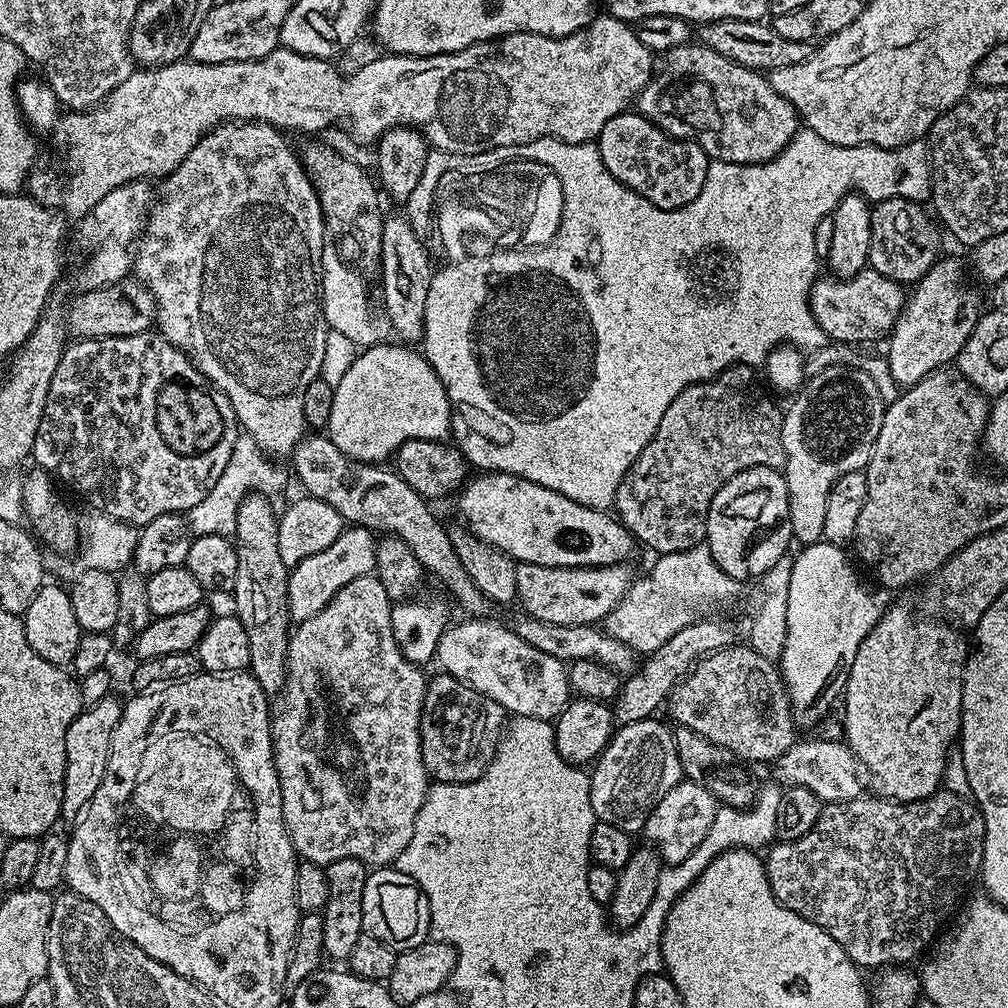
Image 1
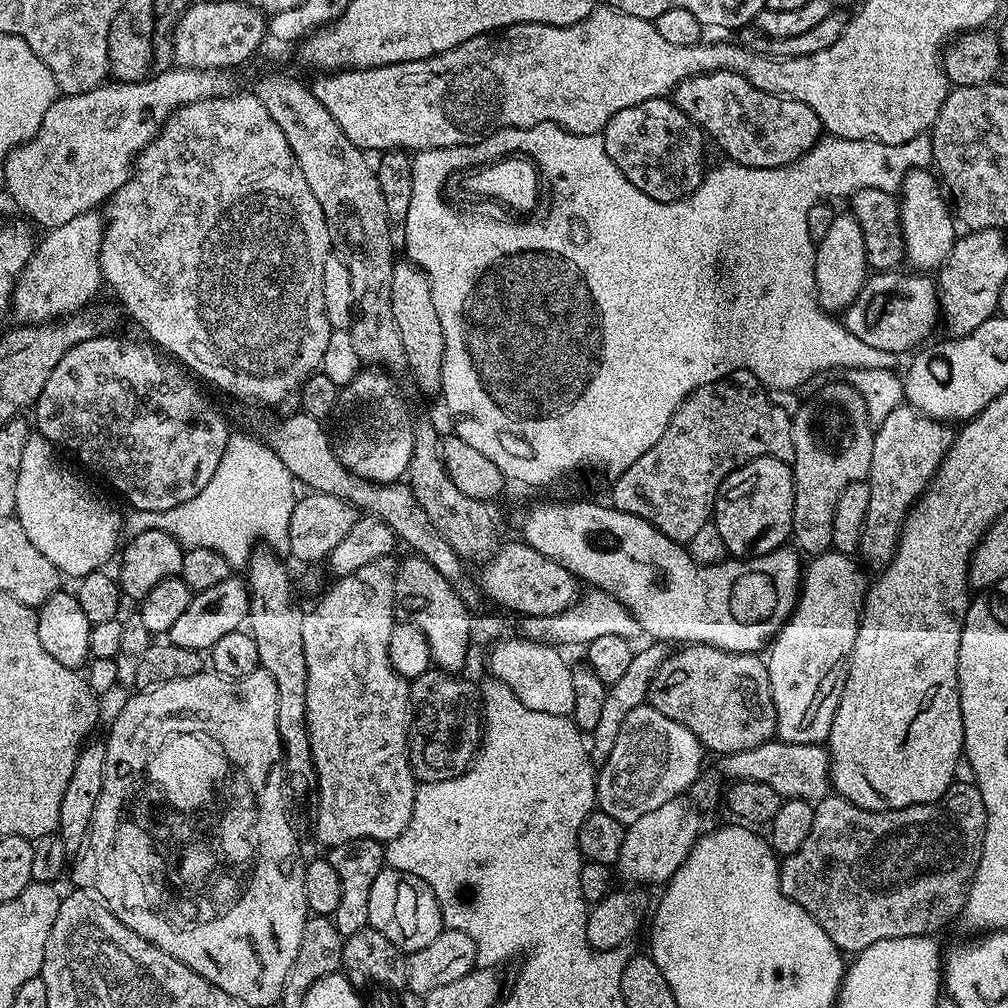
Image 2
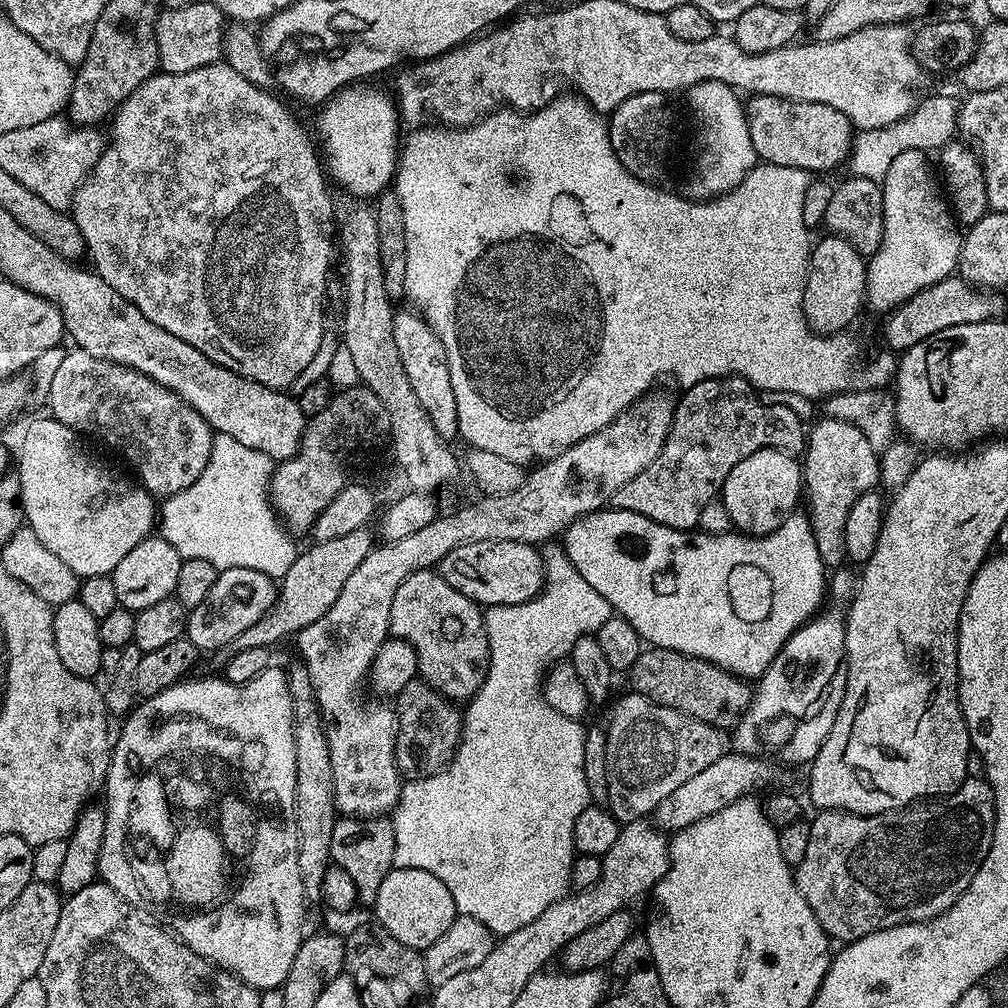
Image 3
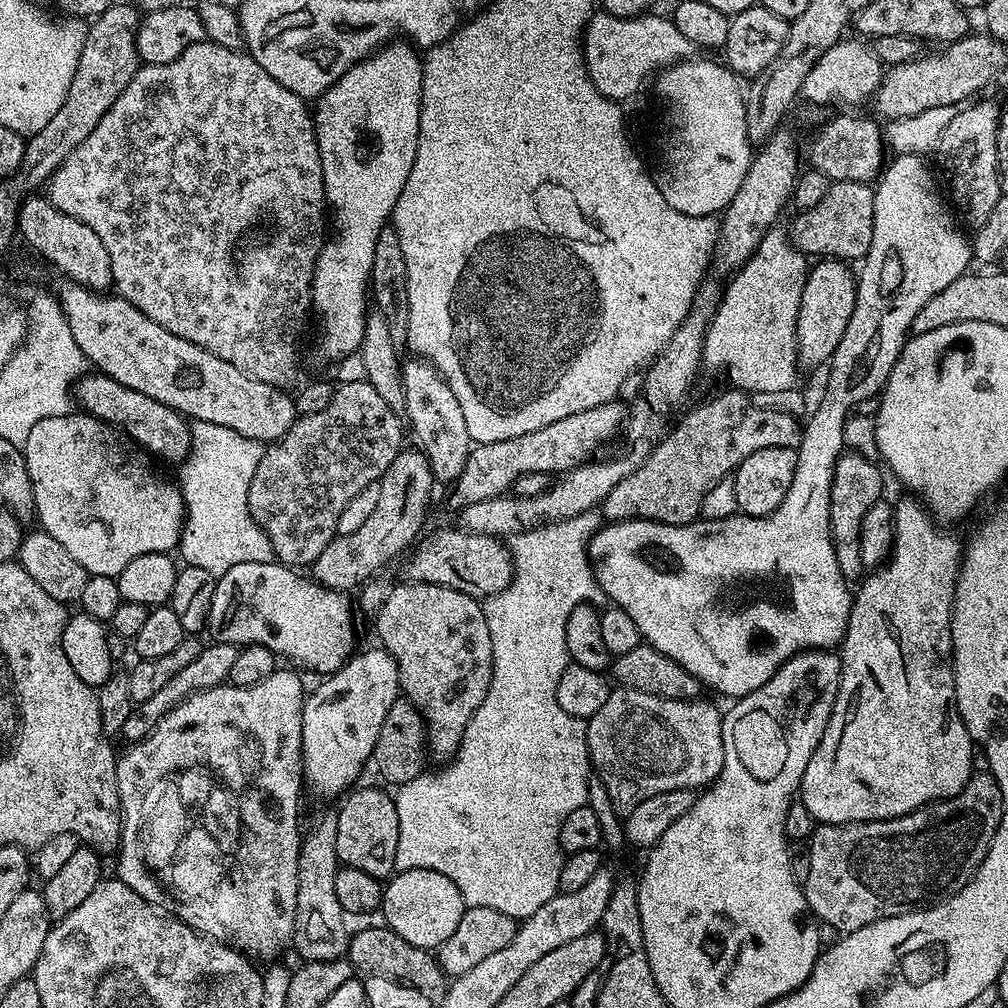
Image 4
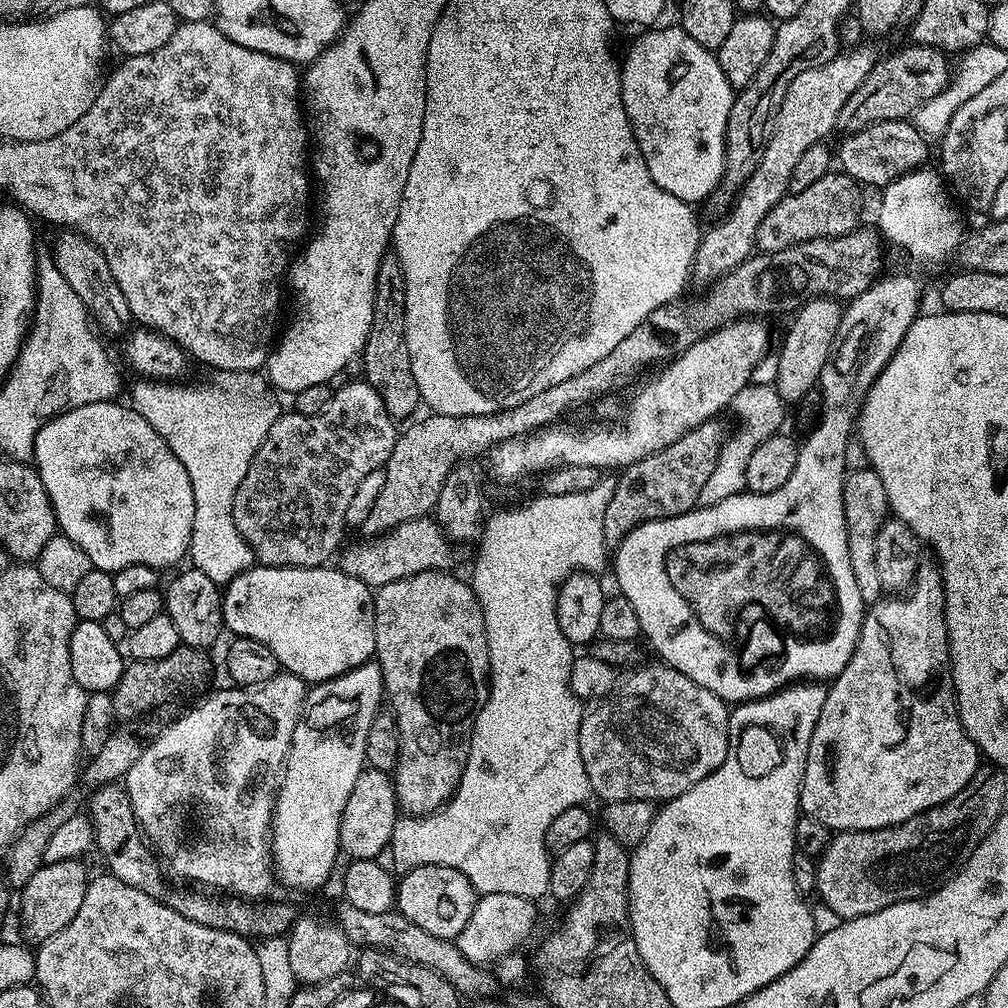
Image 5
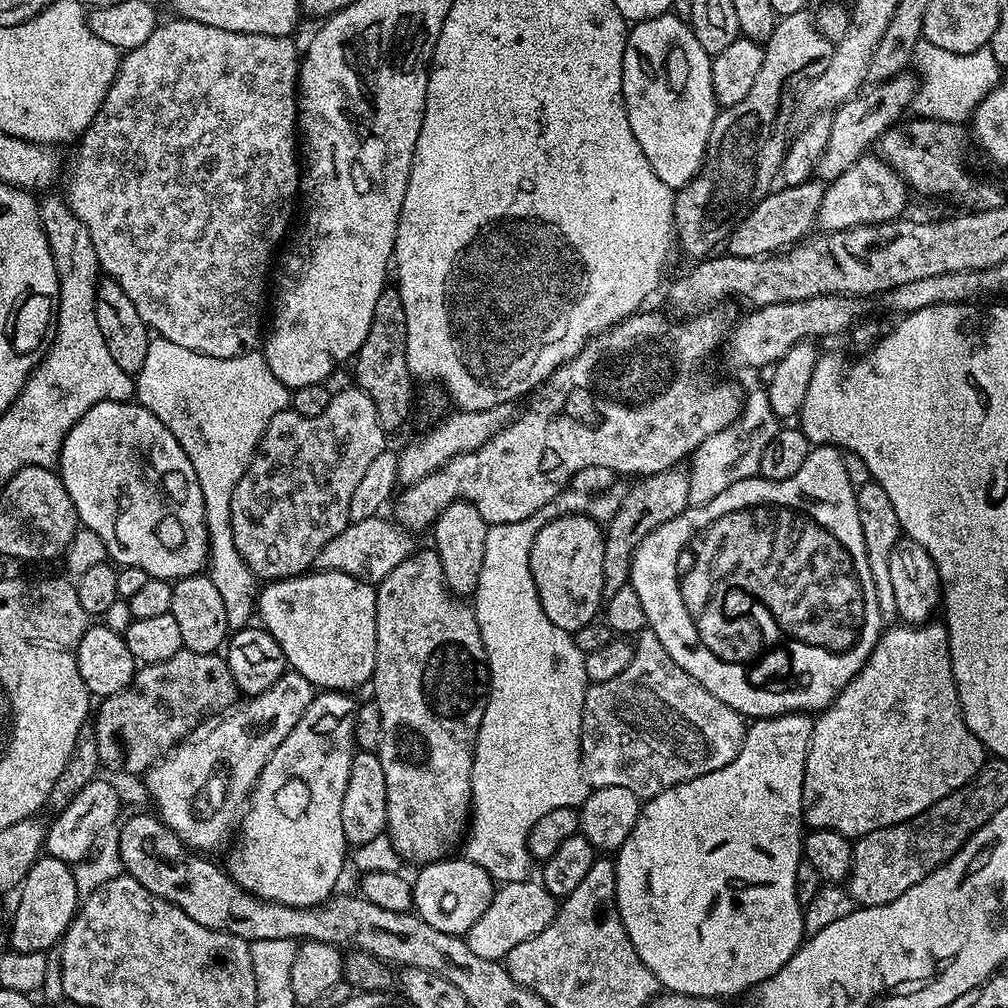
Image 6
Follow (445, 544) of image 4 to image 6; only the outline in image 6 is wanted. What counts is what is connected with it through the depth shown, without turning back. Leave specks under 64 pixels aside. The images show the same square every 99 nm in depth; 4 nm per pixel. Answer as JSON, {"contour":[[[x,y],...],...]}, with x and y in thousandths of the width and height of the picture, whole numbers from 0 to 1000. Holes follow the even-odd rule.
{"contour":[[[375,511],[345,519],[335,534],[327,534],[327,538],[319,542],[313,563],[317,565],[339,565],[370,581],[376,579],[383,573],[383,569],[387,569],[387,565],[391,565],[391,562],[395,562],[395,558],[408,552],[415,544],[405,525],[393,519],[392,515],[381,515],[380,511]]]}

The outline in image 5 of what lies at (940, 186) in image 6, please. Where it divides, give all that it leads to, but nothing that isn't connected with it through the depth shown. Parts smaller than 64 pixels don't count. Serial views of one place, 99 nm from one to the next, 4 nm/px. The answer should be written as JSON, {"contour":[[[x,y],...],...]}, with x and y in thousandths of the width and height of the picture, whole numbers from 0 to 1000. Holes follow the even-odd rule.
{"contour":[[[880,119],[859,125],[850,131],[840,132],[831,147],[831,163],[843,178],[850,184],[866,183],[869,188],[875,188],[885,179],[890,179],[895,173],[916,167],[922,162],[922,140],[908,122],[901,119]]]}

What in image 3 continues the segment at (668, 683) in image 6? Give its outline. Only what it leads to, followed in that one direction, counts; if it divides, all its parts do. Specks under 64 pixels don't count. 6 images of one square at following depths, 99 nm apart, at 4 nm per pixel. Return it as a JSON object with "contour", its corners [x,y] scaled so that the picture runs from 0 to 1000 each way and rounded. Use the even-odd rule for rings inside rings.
{"contour":[[[624,686],[623,690],[616,692],[608,702],[607,711],[601,717],[601,760],[603,761],[603,796],[602,803],[616,815],[637,813],[650,807],[652,800],[661,792],[661,788],[669,788],[677,776],[685,776],[688,768],[696,768],[704,756],[708,756],[716,748],[714,742],[715,727],[706,719],[692,712],[685,712],[668,702],[645,696],[640,690]]]}

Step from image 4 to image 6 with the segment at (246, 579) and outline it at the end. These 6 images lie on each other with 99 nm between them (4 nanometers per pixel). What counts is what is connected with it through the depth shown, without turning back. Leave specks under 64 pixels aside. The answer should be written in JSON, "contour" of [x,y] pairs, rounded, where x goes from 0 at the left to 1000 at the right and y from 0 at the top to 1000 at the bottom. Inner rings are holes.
{"contour":[[[310,565],[300,571],[290,571],[286,575],[272,575],[263,578],[256,587],[256,615],[267,629],[280,641],[285,662],[291,667],[300,669],[311,681],[317,685],[353,685],[356,679],[364,680],[369,674],[373,656],[373,585],[363,575],[356,575],[339,565]]]}

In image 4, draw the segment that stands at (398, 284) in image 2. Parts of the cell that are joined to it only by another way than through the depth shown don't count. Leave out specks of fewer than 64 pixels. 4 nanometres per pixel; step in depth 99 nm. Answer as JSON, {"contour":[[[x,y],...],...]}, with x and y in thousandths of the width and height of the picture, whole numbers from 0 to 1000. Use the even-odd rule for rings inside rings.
{"contour":[[[408,355],[400,358],[399,374],[401,377],[401,411],[405,418],[408,430],[413,431],[418,447],[421,449],[428,462],[432,477],[451,479],[461,464],[462,454],[468,445],[465,427],[462,424],[462,415],[459,414],[458,403],[454,395],[441,379],[440,373],[435,366],[430,365],[420,355]]]}

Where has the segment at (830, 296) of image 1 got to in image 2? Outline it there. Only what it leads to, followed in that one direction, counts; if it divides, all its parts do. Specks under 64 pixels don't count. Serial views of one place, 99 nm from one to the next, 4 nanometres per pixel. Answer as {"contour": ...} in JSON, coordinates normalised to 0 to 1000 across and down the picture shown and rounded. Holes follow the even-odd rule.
{"contour":[[[873,268],[862,273],[857,280],[855,296],[844,302],[835,312],[835,320],[841,324],[843,331],[855,335],[855,339],[860,339],[862,343],[867,343],[870,347],[896,351],[896,349],[904,350],[912,346],[920,338],[917,336],[928,327],[929,321],[931,325],[934,320],[933,291],[930,290],[928,277],[924,273],[905,273],[909,274],[900,274],[897,268]]]}

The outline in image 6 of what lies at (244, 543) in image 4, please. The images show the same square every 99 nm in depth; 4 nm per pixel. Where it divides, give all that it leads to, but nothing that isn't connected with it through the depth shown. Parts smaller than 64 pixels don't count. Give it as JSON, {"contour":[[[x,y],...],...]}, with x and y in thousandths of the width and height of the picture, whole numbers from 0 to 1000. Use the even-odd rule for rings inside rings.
{"contour":[[[152,332],[147,339],[145,359],[141,359],[141,367],[133,373],[133,393],[139,402],[152,409],[177,435],[177,442],[185,446],[187,460],[192,462],[194,482],[200,486],[202,499],[202,526],[204,529],[204,569],[216,584],[220,598],[224,600],[224,617],[227,624],[247,622],[249,613],[256,603],[256,576],[244,562],[240,550],[236,550],[236,542],[232,542],[232,530],[228,522],[228,494],[232,490],[232,482],[244,470],[254,443],[258,440],[260,431],[272,415],[272,411],[283,408],[288,401],[288,386],[268,367],[257,348],[247,347],[239,353],[228,355],[212,355],[192,347],[185,347],[185,343],[177,343],[177,339],[169,339],[165,335]]]}

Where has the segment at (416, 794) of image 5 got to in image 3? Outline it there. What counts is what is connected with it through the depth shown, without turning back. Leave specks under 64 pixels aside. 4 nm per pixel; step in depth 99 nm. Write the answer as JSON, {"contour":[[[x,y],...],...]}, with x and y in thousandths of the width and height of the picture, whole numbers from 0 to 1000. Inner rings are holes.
{"contour":[[[436,566],[412,567],[407,569],[407,573],[403,573],[403,577],[399,577],[399,581],[395,581],[395,589],[391,589],[391,597],[387,601],[385,622],[392,634],[401,635],[411,641],[411,649],[415,653],[413,666],[416,674],[438,687],[443,694],[463,696],[480,680],[484,668],[484,625],[480,621],[480,607],[477,600],[462,593],[462,589],[450,585],[450,581],[446,581],[446,577],[442,577]]]}

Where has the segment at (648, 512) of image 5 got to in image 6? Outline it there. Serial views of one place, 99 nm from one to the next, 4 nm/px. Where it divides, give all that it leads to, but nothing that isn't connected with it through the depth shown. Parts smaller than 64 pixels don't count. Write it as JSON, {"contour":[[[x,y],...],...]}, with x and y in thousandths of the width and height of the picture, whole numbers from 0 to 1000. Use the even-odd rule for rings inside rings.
{"contour":[[[674,463],[664,464],[661,468],[650,468],[634,473],[631,480],[615,496],[611,509],[604,514],[599,524],[599,549],[597,550],[597,573],[599,574],[600,592],[613,589],[617,581],[625,578],[629,567],[628,554],[631,544],[641,530],[656,524],[661,518],[679,509],[684,503],[683,470]]]}

